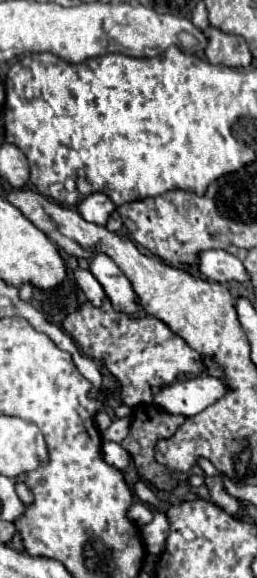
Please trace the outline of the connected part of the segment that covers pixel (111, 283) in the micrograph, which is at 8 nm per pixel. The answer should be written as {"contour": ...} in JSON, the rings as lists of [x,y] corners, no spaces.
{"contour":[[[99,252],[97,256],[91,258],[89,264],[89,272],[97,278],[97,282],[103,286],[107,298],[113,302],[113,306],[119,312],[131,314],[137,310],[137,296],[129,284],[129,280],[123,276],[123,272],[117,268],[117,264],[105,256],[103,252]]]}

